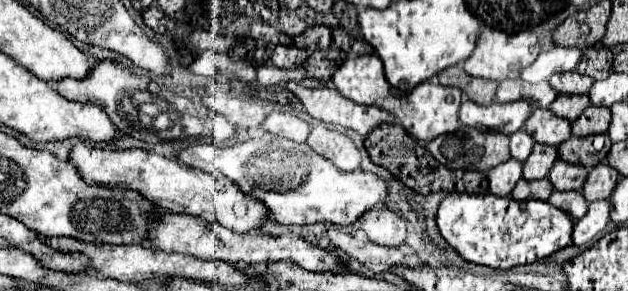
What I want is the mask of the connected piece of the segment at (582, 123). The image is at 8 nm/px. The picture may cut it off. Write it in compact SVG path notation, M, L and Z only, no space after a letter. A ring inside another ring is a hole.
M589 106L587 110L583 110L583 114L579 118L575 118L571 122L571 132L573 132L573 136L605 134L609 128L609 120L611 120L609 108Z

